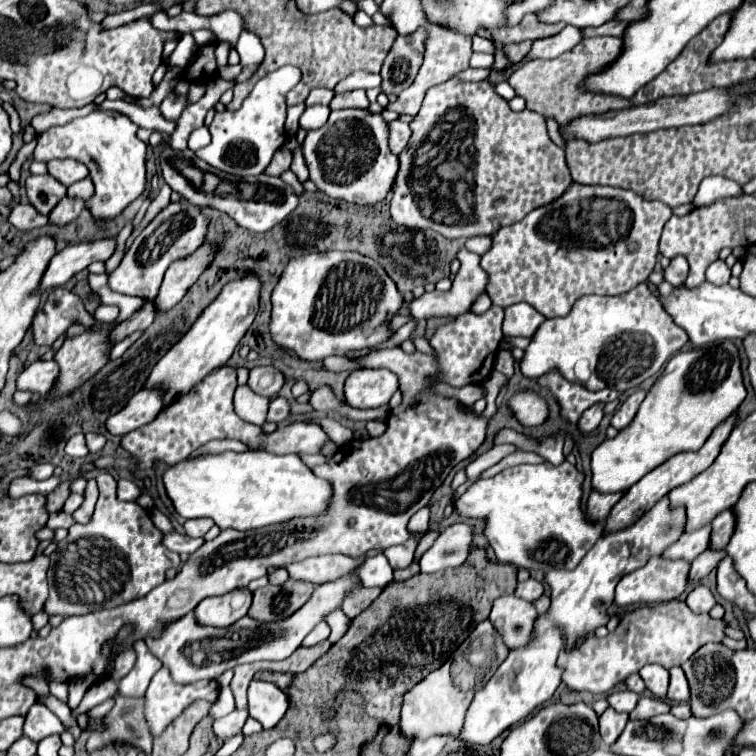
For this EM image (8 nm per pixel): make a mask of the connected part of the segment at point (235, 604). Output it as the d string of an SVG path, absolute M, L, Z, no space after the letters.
M236 588L228 594L206 598L196 606L196 620L204 626L228 626L248 614L252 604L252 592L248 588Z

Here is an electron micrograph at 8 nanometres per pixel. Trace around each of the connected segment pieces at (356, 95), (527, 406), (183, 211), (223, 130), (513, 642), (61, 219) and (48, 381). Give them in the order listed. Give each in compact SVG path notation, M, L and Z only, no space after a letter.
M354 90L344 94L336 94L328 106L330 106L330 110L368 108L368 98L364 90Z
M520 390L508 400L508 408L522 426L538 426L548 418L546 400L534 390Z
M186 200L170 202L148 226L142 230L142 234L134 240L128 254L122 258L118 268L110 276L110 288L120 294L138 296L138 298L150 298L154 300L158 296L164 272L174 260L180 260L188 254L192 254L196 248L204 244L206 232L208 232L210 218L202 214L200 208L188 204Z
M292 66L278 68L264 76L250 96L244 100L242 108L236 112L224 110L216 112L212 124L208 126L212 142L196 152L196 156L208 162L214 168L220 168L234 176L260 176L274 158L274 152L280 150L288 138L284 130L286 120L286 94L300 80L300 70Z
M516 596L496 598L490 612L490 622L500 632L504 644L510 650L522 648L532 640L536 618L536 608Z
M64 196L64 198L56 204L56 208L50 212L48 218L50 218L52 224L68 224L68 222L74 220L82 210L84 210L84 200Z
M38 360L38 362L32 362L28 368L24 368L24 372L18 376L18 390L30 390L30 392L36 392L40 396L46 396L52 386L56 384L56 378L58 378L58 364L54 360Z

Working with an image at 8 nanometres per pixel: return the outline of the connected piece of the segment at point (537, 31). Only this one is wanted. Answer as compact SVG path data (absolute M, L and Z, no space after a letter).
M526 14L524 20L514 26L514 28L496 28L494 30L494 40L512 44L512 42L524 42L524 40L538 40L538 38L548 38L558 34L566 24L544 24L540 22L534 14Z

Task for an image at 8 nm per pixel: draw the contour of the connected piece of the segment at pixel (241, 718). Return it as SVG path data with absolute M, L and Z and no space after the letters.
M234 710L234 712L230 712L228 716L218 718L218 720L214 722L214 732L216 732L216 736L218 736L220 740L226 740L228 736L234 736L234 734L242 732L242 726L244 726L246 718L248 718L248 710Z

